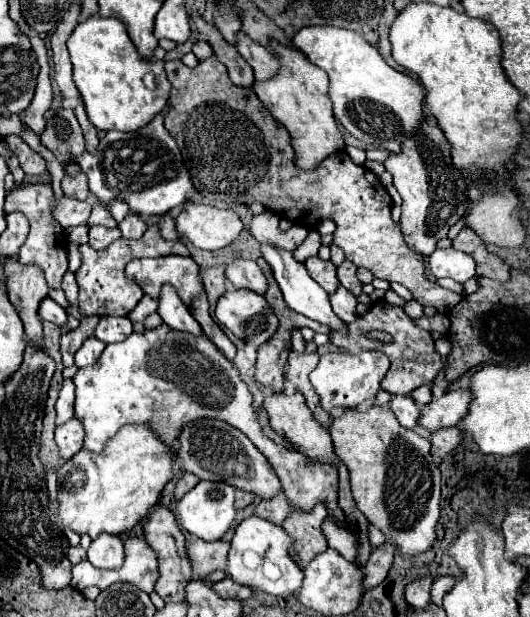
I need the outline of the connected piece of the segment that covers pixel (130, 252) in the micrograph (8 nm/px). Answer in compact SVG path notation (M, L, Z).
M149 223L147 231L143 233L141 239L117 239L115 243L111 243L107 249L93 249L91 245L81 245L81 267L75 271L77 277L77 285L79 285L79 311L81 315L119 315L125 317L133 311L133 307L141 301L141 297L145 295L143 289L125 277L123 269L125 265L135 259L135 257L163 257L163 255L189 255L189 249L181 243L181 239L173 239L167 241L161 237L159 225L157 223Z

